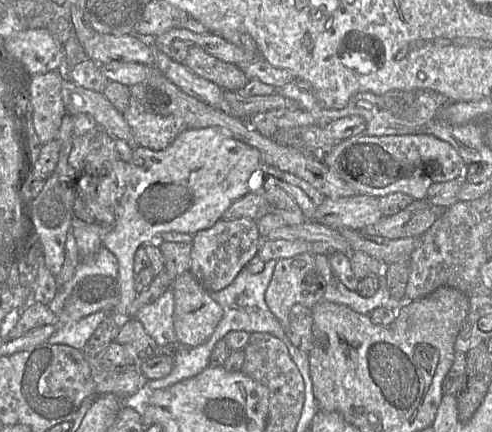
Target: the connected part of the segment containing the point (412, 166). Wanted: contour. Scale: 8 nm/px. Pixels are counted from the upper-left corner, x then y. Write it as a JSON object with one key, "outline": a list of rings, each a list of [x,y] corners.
{"outline":[[[361,134],[338,142],[321,153],[321,160],[335,175],[355,190],[356,195],[376,198],[404,193],[424,200],[434,183],[455,180],[466,175],[468,165],[447,142],[428,134],[370,136]]]}

